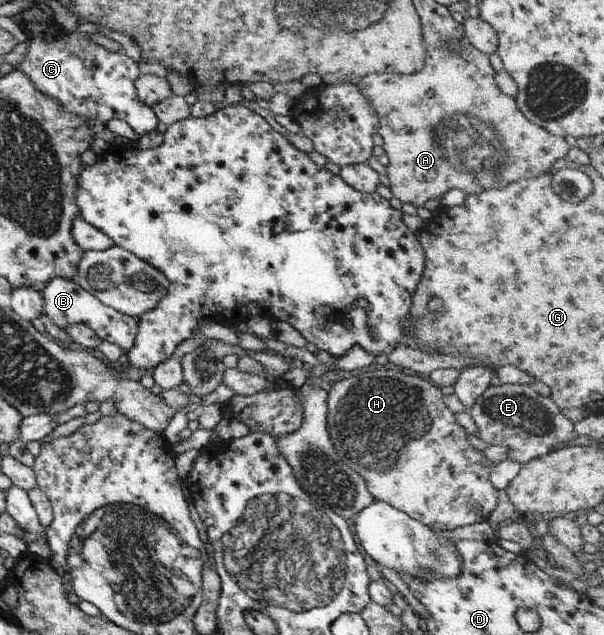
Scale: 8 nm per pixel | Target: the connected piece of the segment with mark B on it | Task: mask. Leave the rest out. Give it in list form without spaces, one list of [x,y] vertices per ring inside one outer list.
[[[53,277],[42,291],[43,312],[59,329],[65,329],[67,325],[85,324],[98,335],[99,339],[115,343],[117,347],[126,352],[132,347],[136,336],[136,318],[121,315],[115,309],[103,305],[87,290],[81,289],[74,280]]]

